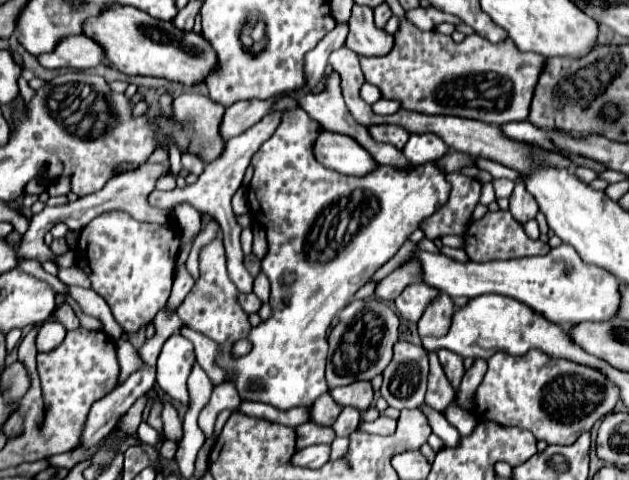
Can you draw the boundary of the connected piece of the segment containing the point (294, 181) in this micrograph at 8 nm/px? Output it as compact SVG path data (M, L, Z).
M290 109L284 113L282 125L276 129L274 137L270 137L270 141L266 141L252 157L254 177L248 187L248 205L252 215L264 227L268 239L268 251L262 259L262 273L270 279L272 317L264 319L246 333L254 345L248 355L234 355L234 341L220 343L216 355L216 365L224 369L226 381L234 379L234 385L244 401L260 401L276 409L310 407L320 395L330 391L326 385L324 367L328 357L326 331L332 319L350 303L356 291L396 255L420 223L448 201L452 189L446 173L438 167L438 161L408 165L404 169L382 165L366 177L346 177L326 169L314 157L314 141L320 131L322 125L310 119L304 109Z

